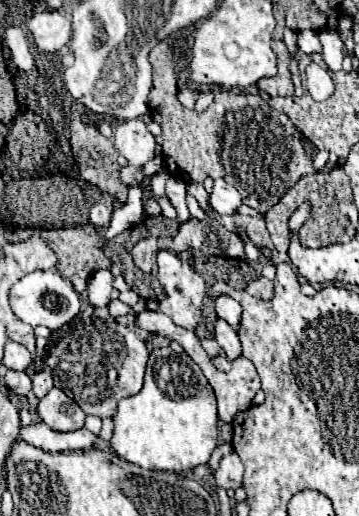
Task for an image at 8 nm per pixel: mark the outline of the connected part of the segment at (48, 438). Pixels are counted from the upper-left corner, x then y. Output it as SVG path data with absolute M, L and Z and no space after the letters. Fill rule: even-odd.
M43 422L21 426L19 438L23 438L27 444L41 448L45 452L83 450L83 448L91 448L95 442L95 436L85 428L75 430L75 432L55 432Z

